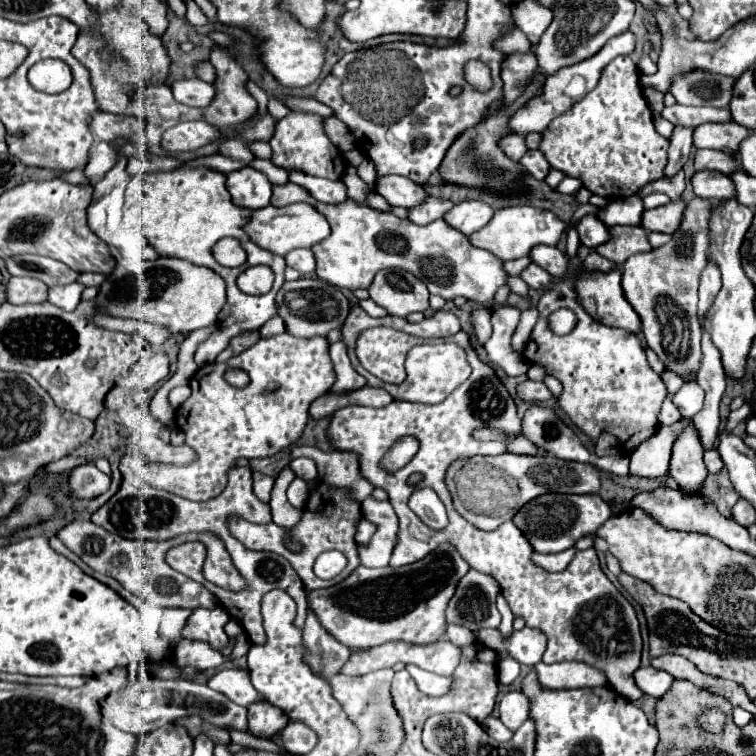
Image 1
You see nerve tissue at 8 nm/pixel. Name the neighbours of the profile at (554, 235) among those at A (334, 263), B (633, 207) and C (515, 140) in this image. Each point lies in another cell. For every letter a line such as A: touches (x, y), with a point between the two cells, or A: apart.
A: touches (484, 249)
B: apart
C: apart

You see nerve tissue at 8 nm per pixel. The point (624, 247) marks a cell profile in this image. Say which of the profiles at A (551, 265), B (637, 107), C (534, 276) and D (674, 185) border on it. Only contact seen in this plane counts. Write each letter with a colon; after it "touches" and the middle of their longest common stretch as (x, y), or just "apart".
A: apart
B: apart
C: apart
D: apart

